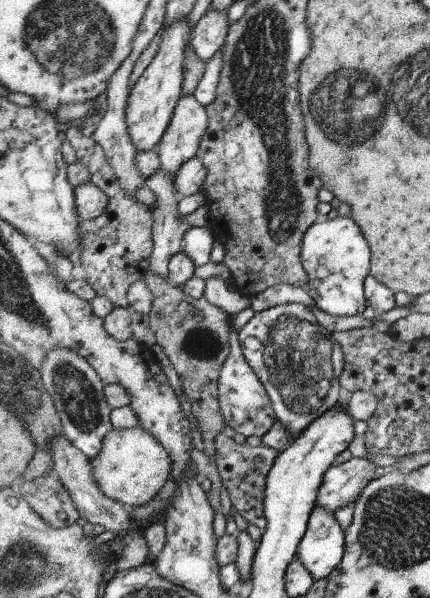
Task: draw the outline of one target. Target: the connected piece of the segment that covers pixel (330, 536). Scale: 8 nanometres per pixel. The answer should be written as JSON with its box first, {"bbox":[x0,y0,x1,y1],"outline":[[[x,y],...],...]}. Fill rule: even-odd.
{"bbox":[298,506,346,580],"outline":[[[315,506],[307,533],[300,540],[298,560],[302,561],[314,580],[327,579],[346,553],[346,533],[336,521],[334,512]]]}

